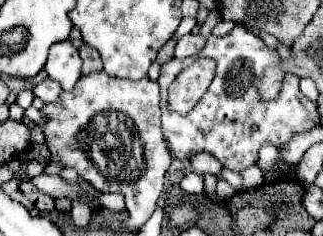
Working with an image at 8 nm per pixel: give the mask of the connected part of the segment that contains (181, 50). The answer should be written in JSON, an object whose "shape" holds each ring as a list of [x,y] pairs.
{"shape":[[[183,35],[177,45],[175,45],[175,57],[185,59],[185,57],[195,57],[205,45],[205,39],[201,35]]]}

